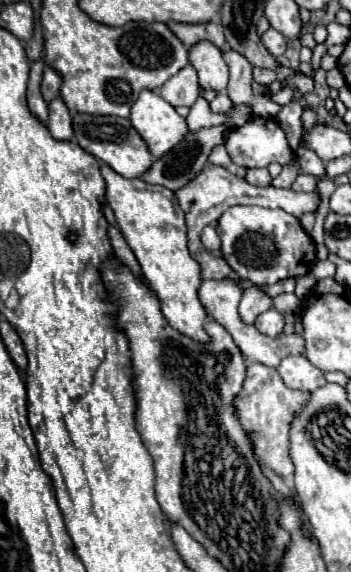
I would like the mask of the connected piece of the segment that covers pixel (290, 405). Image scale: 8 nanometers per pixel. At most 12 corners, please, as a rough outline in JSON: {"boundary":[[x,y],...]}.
{"boundary":[[248,368],[234,414],[264,466],[294,474],[290,422],[310,392]]}

